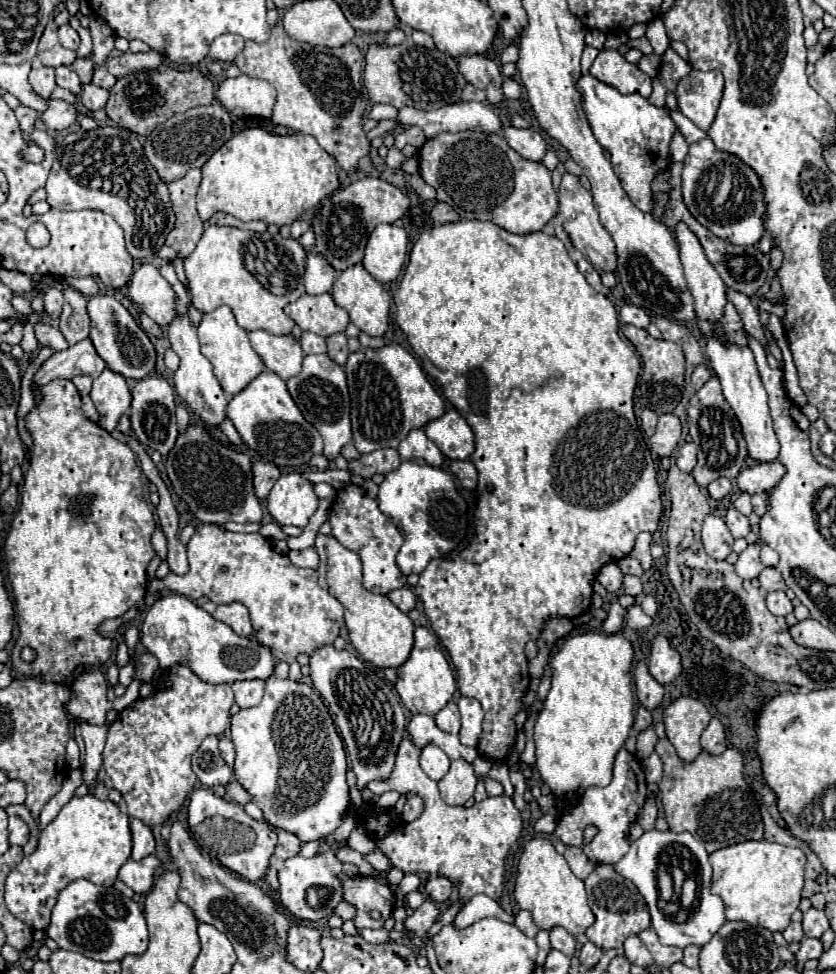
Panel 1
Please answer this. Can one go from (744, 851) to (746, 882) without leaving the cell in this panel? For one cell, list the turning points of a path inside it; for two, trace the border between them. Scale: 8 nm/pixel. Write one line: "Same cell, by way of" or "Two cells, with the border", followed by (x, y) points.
Same cell, by way of (749, 867)

